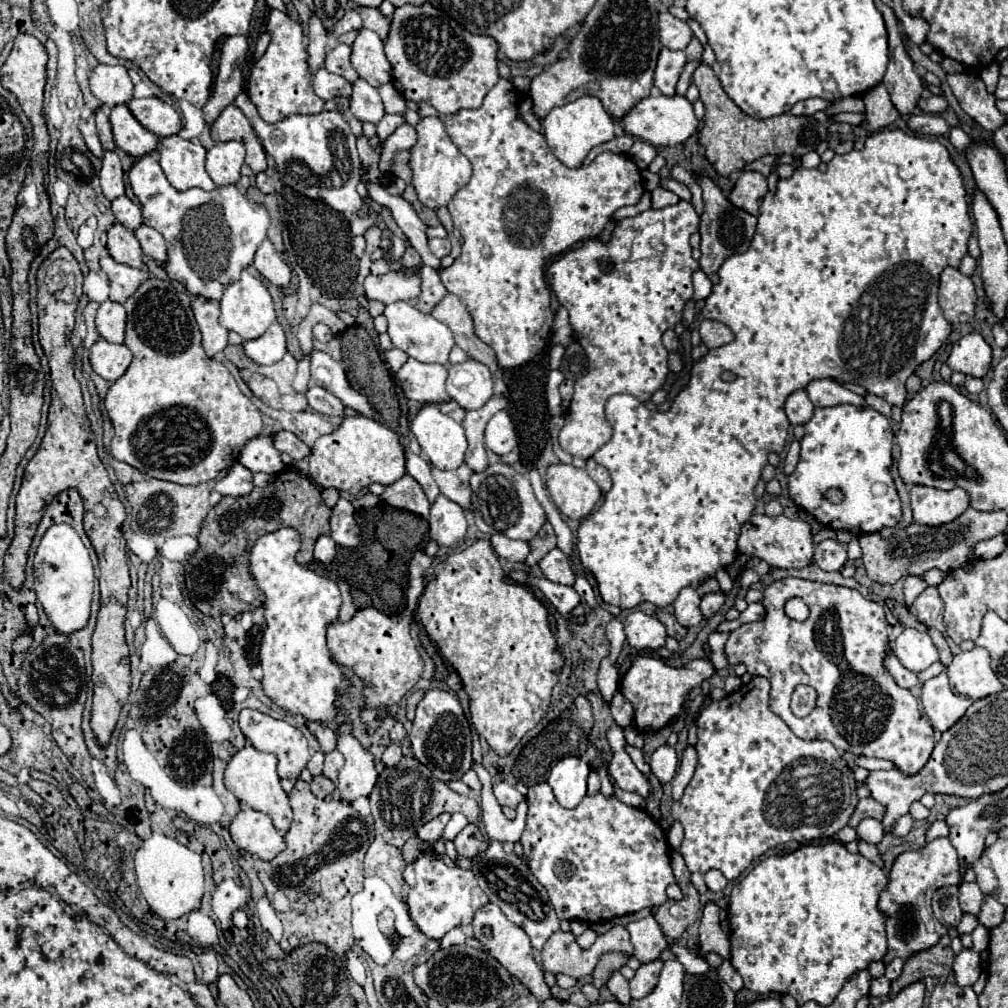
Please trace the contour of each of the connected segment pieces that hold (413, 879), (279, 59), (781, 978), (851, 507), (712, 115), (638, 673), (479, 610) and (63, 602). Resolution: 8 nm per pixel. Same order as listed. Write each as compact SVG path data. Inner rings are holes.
M432 849L420 853L414 863L406 865L404 881L406 885L410 885L410 889L406 891L410 917L428 939L440 941L454 927L464 927L472 923L474 913L488 903L488 895L480 889L472 871L448 867L442 859L434 859Z
M272 9L268 15L266 31L270 35L270 45L266 53L254 63L250 71L248 95L252 103L258 107L260 117L266 123L282 121L284 117L298 115L298 113L320 113L324 109L324 101L312 89L312 75L306 63L306 45L304 45L304 31L298 21L292 21L286 13Z
M840 843L802 845L802 847L798 847L796 851L792 851L788 855L772 855L772 857L762 859L742 881L738 881L738 885L734 885L734 889L730 893L730 907L728 907L730 943L732 943L730 961L736 967L736 971L742 975L744 987L754 991L754 993L760 993L760 995L790 993L798 1003L816 1001L820 1005L830 1005L832 999L838 995L838 991L842 989L844 981L850 975L854 975L860 969L866 969L868 963L880 961L886 955L886 931L884 931L886 917L878 911L878 897L880 897L882 889L886 887L886 883L888 883L888 877L882 873L882 869L878 865L874 865L872 861L862 857L860 853L848 853Z
M836 405L816 409L812 421L806 423L804 429L806 435L802 439L800 461L796 471L788 477L792 501L834 531L864 535L876 533L882 527L894 527L902 517L902 507L890 473L894 437L890 421L870 407L858 411L852 405ZM876 483L880 489L878 495L874 493ZM830 487L838 487L844 493L840 505L824 499Z
M700 65L694 75L692 75L692 81L696 83L696 87L700 89L700 101L704 103L706 107L706 115L702 119L702 127L698 131L698 143L706 147L706 159L710 161L710 165L724 177L728 177L732 171L742 171L742 167L762 155L796 155L800 151L800 157L808 151L814 151L818 147L818 143L822 143L826 137L828 137L828 129L826 125L818 123L814 117L796 117L796 115L790 115L790 113L784 113L784 115L778 115L778 117L770 117L770 119L754 119L750 115L746 115L722 89L716 73L712 71L712 67L708 65Z
M638 657L632 663L630 671L624 675L620 691L636 711L634 715L636 727L642 731L656 731L666 727L680 713L688 691L692 687L698 687L704 679L710 679L714 673L716 669L710 659L696 659L696 661L690 661L686 667L674 669L654 657Z
M476 541L472 543L468 549L464 549L462 553L450 555L444 563L436 565L436 577L426 585L420 601L418 601L418 609L416 609L416 617L418 621L424 625L426 633L430 635L430 639L436 643L436 647L440 649L440 653L454 665L454 669L458 671L460 679L462 679L462 687L470 697L470 715L472 715L472 725L474 729L480 733L480 737L484 737L488 741L488 745L498 753L498 755L510 755L512 749L518 745L518 741L538 725L538 721L546 715L548 705L550 705L550 695L554 685L558 683L558 675L564 667L564 655L558 651L556 639L550 631L550 623L548 623L548 611L544 604L539 601L528 587L520 587L518 583L504 583L506 573L500 569L500 563L496 559L496 555L492 553L492 547L488 541Z
M52 525L44 533L34 557L34 579L38 601L42 603L46 617L58 633L70 635L86 627L92 603L94 567L88 549L70 525Z

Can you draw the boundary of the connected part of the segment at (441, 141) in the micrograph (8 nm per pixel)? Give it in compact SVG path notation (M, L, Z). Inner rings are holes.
M424 117L416 125L418 131L418 143L410 149L412 153L412 171L414 171L414 187L418 193L418 199L430 207L438 209L448 205L448 201L456 195L458 189L462 189L470 177L472 177L472 167L470 161L458 151L458 147L452 143L450 135L446 133L442 117Z

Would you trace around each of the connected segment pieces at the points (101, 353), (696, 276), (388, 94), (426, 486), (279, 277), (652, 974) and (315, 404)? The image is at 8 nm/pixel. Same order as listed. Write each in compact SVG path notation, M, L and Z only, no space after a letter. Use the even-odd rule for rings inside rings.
M98 339L90 349L90 363L94 371L110 383L114 383L118 377L124 375L130 361L132 353L126 345L114 345L106 339Z
M701 269L693 273L692 283L694 287L693 301L705 300L711 294L713 284Z
M384 83L380 89L378 89L380 97L382 97L382 103L384 103L384 111L386 113L404 113L406 111L406 105L404 105L404 97L396 91L396 87L392 83Z
M404 441L404 449L406 449L408 475L412 475L412 477L422 485L422 489L424 489L430 505L432 505L432 501L436 501L436 497L440 495L440 491L438 491L438 485L436 485L436 481L434 481L434 477L432 477L432 473L430 473L428 461L426 461L424 457L420 457L420 455L414 455L414 453L408 449L406 441Z
M266 239L260 249L256 251L254 257L254 267L260 271L260 275L264 279L268 279L270 283L278 285L278 287L286 287L288 285L288 277L290 277L290 269L288 265L278 257L274 245L270 243L270 239Z
M656 959L652 963L646 963L646 965L640 965L636 975L630 979L630 993L632 993L634 999L646 997L656 987L656 981L658 981L662 965L664 963L660 959Z
M312 385L306 393L306 399L308 399L308 405L322 415L344 415L344 409L346 409L344 403L324 387Z

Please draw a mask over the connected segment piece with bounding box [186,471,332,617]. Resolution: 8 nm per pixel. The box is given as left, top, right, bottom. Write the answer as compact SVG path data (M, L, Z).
M282 471L268 487L254 487L246 497L222 497L222 501L206 515L198 535L200 547L186 565L186 591L190 601L208 617L234 617L258 609L264 603L264 593L258 589L248 569L250 549L258 537L282 527L296 529L302 537L296 563L306 565L312 561L316 539L330 533L330 515L332 511L324 505L320 489L298 471Z

